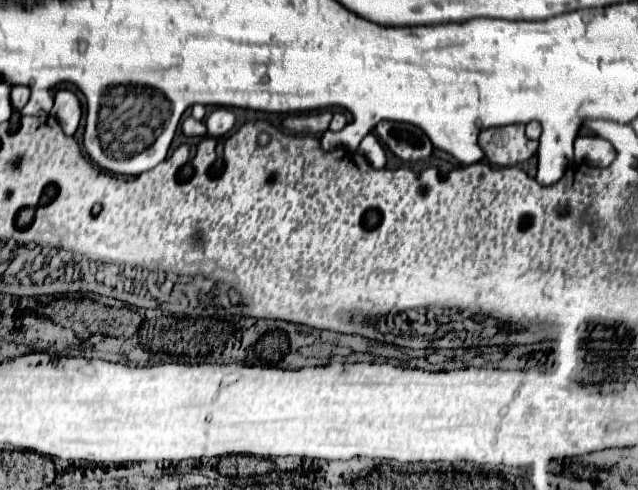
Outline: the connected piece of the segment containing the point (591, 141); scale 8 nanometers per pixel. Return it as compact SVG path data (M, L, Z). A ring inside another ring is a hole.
M584 134L584 136L578 136L574 142L574 156L576 156L576 162L586 162L598 168L606 168L614 162L616 150L608 140L600 136Z

